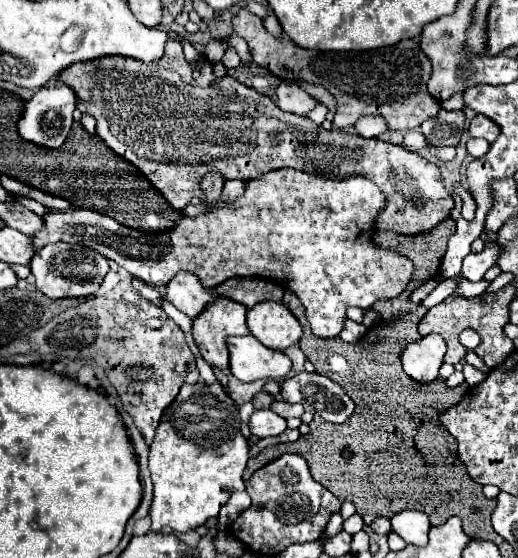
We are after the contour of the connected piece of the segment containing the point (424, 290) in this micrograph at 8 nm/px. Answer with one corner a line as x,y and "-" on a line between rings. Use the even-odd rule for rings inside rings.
440,275
440,277
436,277
436,279
430,279
428,283
416,287
416,289
410,293
410,301
412,301
412,303
422,303
422,301
424,301
424,299
442,283
442,279
444,279
444,277

